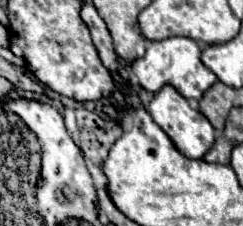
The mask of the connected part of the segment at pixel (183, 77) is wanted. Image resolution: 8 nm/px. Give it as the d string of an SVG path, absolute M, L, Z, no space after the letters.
M166 38L160 42L148 42L146 46L146 54L144 58L136 60L130 66L132 74L138 78L140 86L148 92L160 92L164 86L172 86L174 90L178 90L186 100L200 100L204 96L204 92L216 84L216 76L200 62L200 48L194 40L190 38Z

